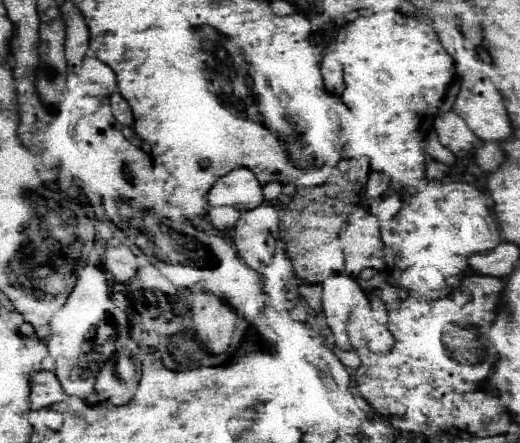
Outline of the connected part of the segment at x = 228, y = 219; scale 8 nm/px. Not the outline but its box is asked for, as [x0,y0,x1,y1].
[205,206,239,230]

